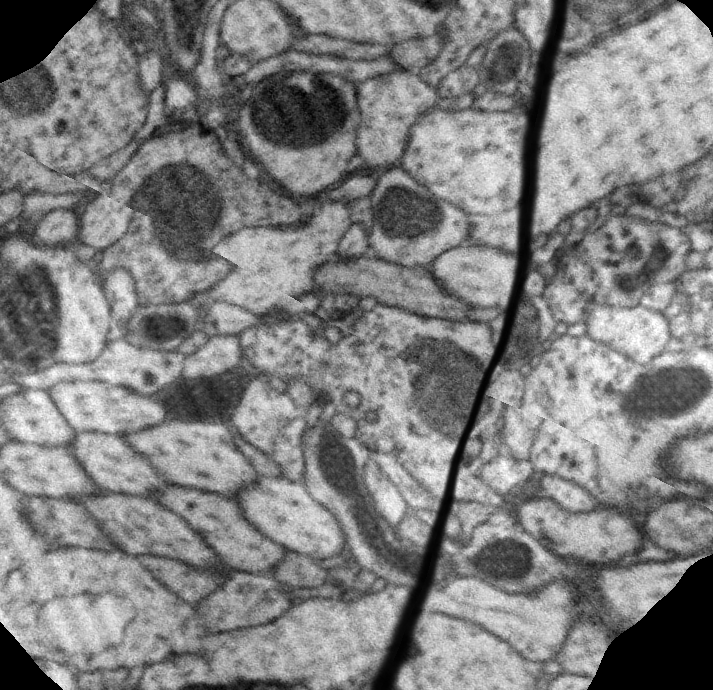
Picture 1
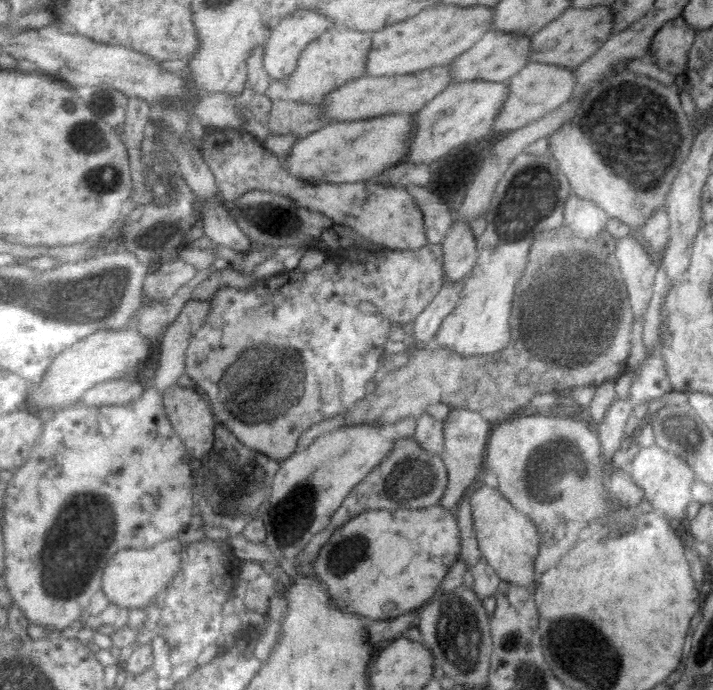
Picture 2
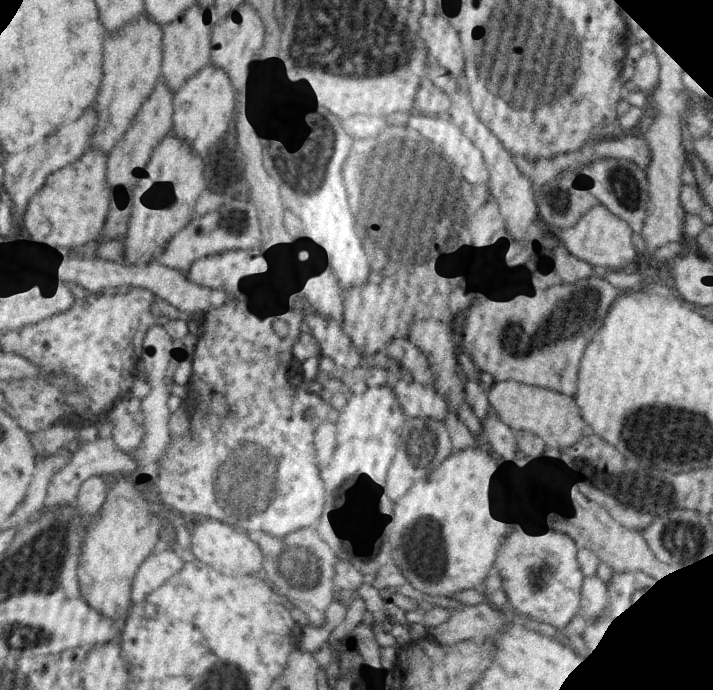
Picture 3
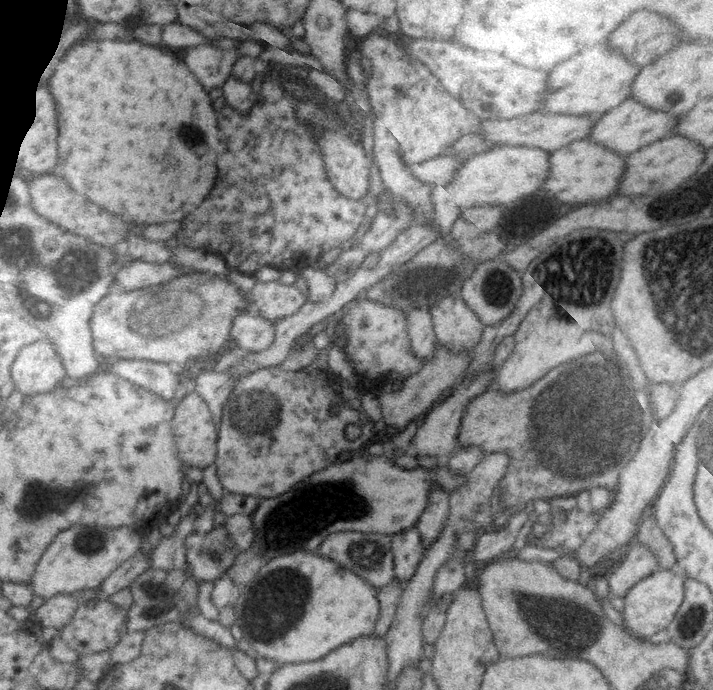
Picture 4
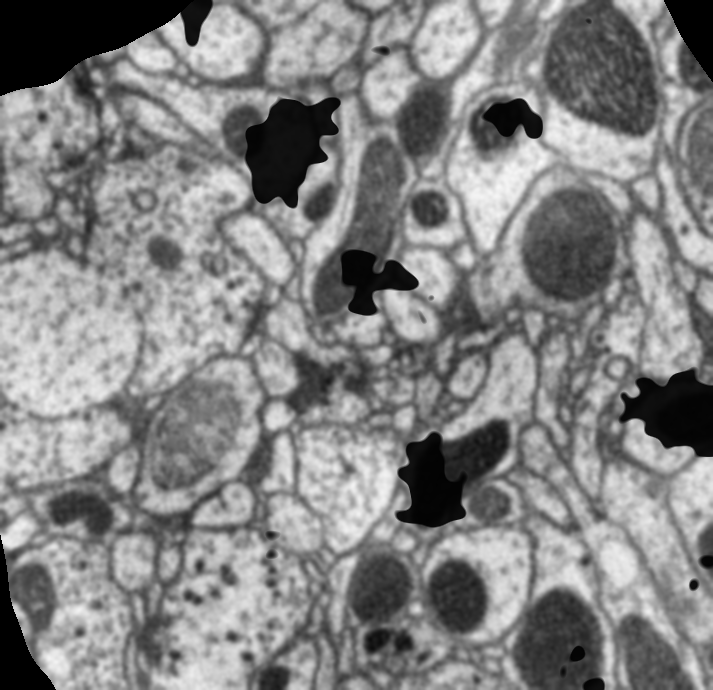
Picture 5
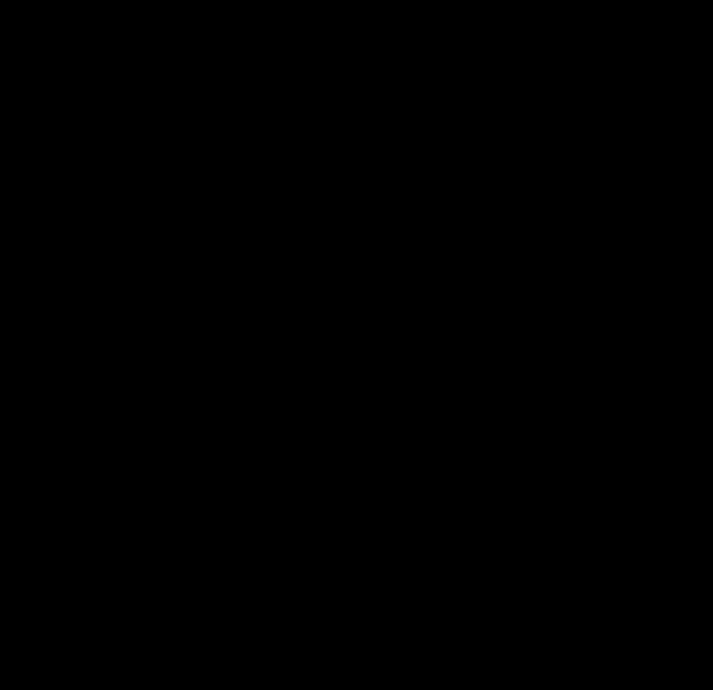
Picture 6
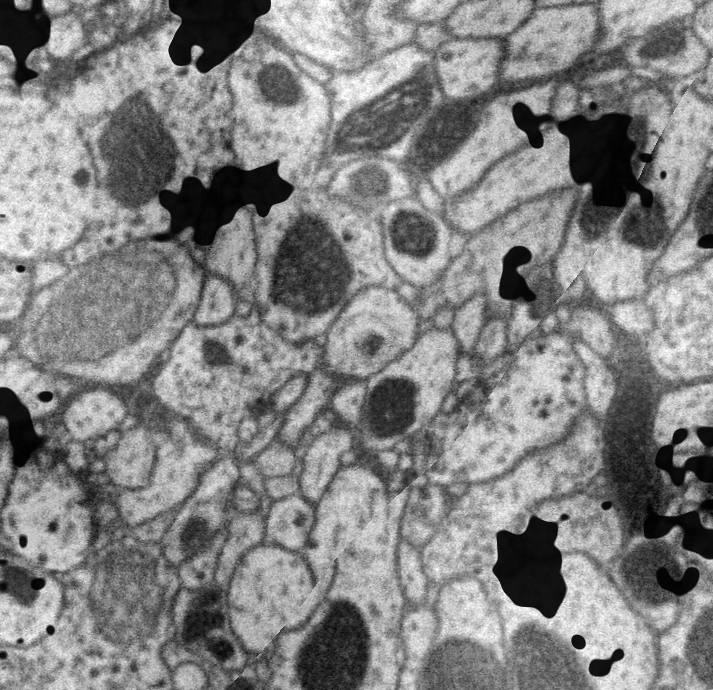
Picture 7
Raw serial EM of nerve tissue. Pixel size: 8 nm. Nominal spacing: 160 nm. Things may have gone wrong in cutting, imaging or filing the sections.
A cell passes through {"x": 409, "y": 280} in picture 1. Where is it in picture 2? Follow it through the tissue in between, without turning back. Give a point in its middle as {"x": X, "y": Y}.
{"x": 571, "y": 319}

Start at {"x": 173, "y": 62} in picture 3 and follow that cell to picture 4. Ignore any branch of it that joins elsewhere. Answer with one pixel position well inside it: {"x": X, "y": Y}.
{"x": 632, "y": 127}

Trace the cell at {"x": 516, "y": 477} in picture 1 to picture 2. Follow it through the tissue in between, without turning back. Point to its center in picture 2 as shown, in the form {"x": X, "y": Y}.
{"x": 173, "y": 340}

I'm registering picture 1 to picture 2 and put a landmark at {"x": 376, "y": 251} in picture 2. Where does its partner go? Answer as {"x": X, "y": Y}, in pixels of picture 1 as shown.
{"x": 303, "y": 406}

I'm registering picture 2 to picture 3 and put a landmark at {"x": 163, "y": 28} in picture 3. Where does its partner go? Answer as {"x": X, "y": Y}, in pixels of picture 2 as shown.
{"x": 515, "y": 13}

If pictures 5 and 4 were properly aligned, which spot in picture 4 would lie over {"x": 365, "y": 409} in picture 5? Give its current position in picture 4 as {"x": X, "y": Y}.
{"x": 322, "y": 402}

